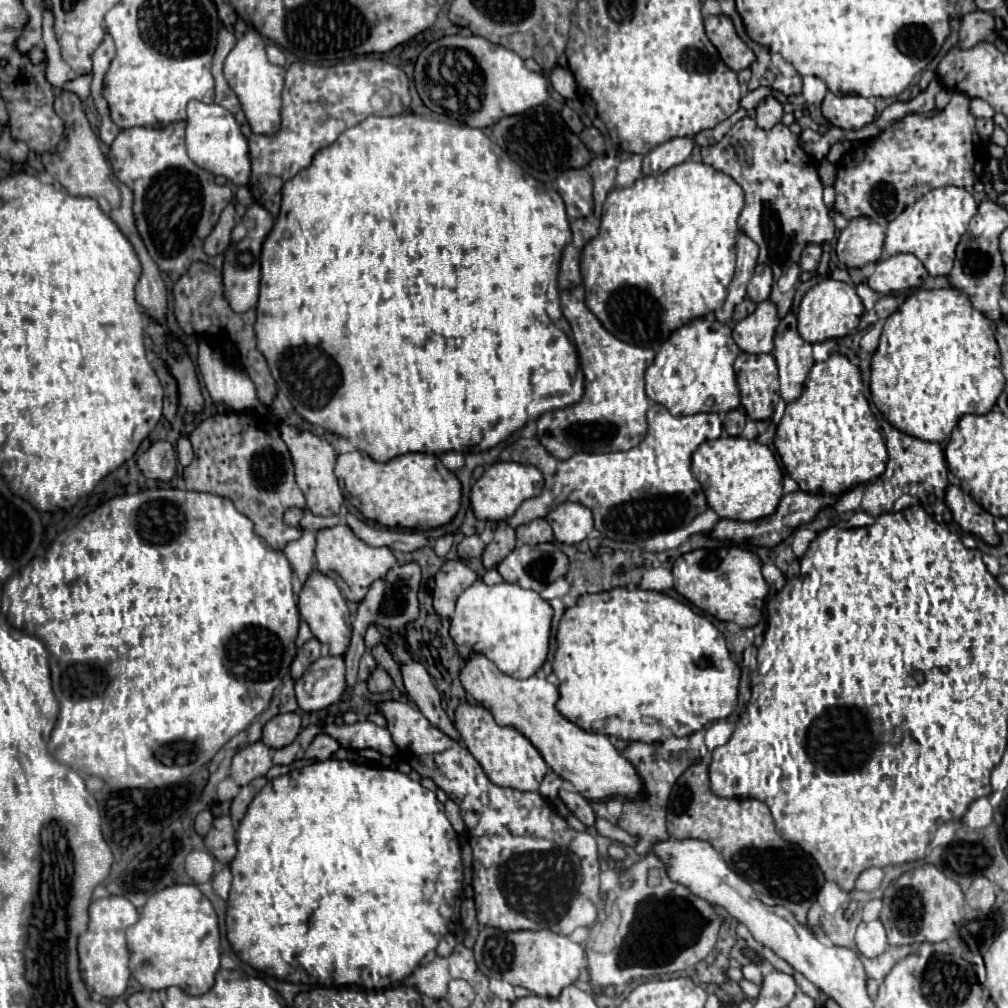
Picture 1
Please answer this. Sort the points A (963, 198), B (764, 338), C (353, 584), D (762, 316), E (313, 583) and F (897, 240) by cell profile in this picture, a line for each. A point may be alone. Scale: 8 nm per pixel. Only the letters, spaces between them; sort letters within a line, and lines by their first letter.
A F
B D
C
E

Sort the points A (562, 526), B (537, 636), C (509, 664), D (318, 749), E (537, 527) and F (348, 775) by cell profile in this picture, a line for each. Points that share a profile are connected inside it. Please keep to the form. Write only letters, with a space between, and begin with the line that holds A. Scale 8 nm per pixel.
A
B C
D
E
F

